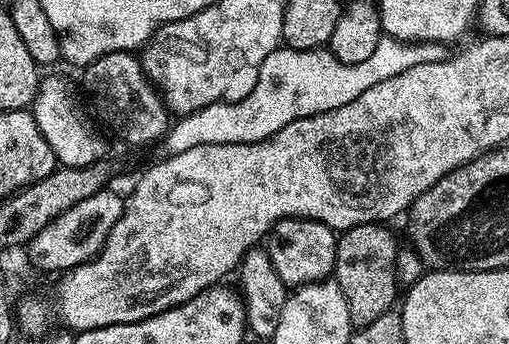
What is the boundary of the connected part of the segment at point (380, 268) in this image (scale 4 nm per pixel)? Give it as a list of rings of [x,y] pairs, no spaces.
[[[365,223],[338,235],[333,278],[348,301],[350,322],[355,328],[372,325],[376,317],[384,317],[384,313],[395,306],[400,295],[400,284],[396,277],[396,257],[400,244],[394,240],[388,228],[381,223]]]

